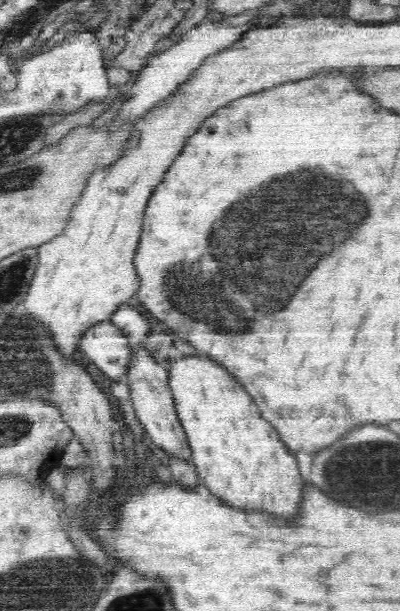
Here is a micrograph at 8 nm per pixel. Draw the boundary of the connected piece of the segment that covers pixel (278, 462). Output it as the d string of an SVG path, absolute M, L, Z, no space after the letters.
M185 357L176 361L169 372L169 387L174 397L178 418L182 421L196 473L201 485L226 507L234 511L258 511L268 513L280 521L292 523L302 517L302 499L306 481L300 475L296 453L288 451L280 435L268 421L262 419L260 411L254 407L246 391L236 383L224 368L212 360Z

